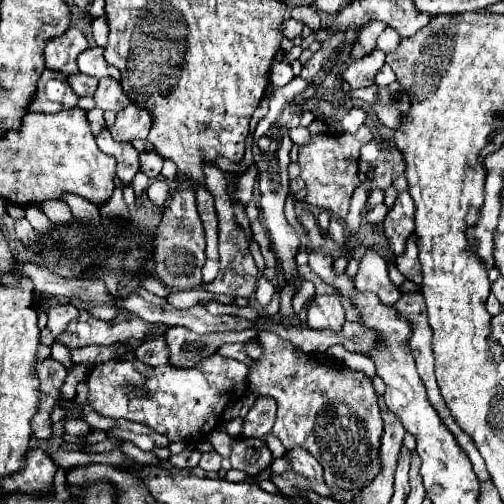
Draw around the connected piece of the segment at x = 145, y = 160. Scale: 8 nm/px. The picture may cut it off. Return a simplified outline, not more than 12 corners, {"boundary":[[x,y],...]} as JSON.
{"boundary":[[156,151],[140,153],[140,169],[156,179],[162,157]]}

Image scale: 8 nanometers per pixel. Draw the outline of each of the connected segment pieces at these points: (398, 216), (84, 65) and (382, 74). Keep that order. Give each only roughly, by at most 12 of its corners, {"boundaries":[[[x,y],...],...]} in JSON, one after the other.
{"boundaries":[[[406,189],[384,217],[396,255],[414,231],[414,199]],[[90,47],[78,57],[80,73],[96,79],[120,71],[104,59],[104,47]],[[386,63],[375,76],[376,85],[390,85],[396,75]]]}

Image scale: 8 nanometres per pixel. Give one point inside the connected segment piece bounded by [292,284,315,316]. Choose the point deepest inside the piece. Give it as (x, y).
(304, 293)

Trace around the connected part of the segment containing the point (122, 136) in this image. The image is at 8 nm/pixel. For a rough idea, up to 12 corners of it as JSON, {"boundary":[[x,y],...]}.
{"boundary":[[130,103],[116,113],[110,133],[118,141],[146,139],[152,113]]}

